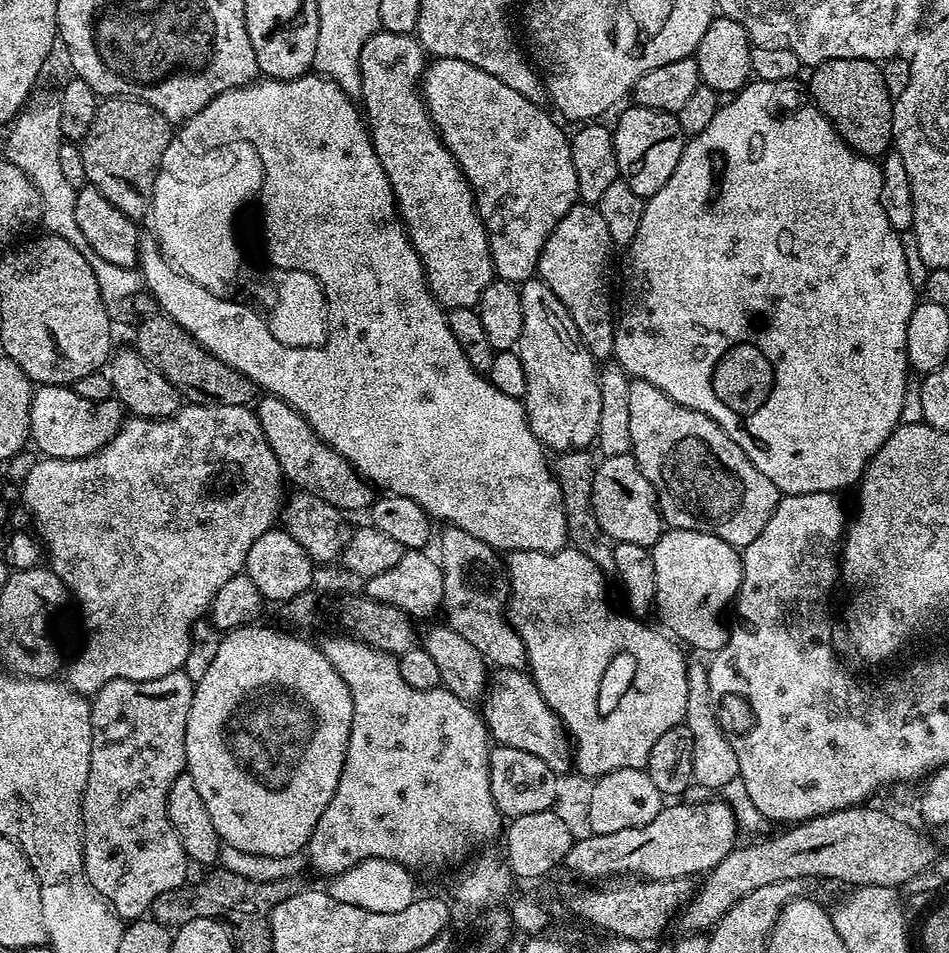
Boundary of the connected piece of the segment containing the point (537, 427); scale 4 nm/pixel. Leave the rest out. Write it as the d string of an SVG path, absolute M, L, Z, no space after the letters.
M533 278L519 285L518 291L522 302L522 334L518 351L522 366L526 370L526 394L522 403L524 413L528 415L530 430L545 449L552 451L553 448L553 453L587 449L596 439L598 414L602 414L598 361L582 342L578 326L574 326L574 318L570 318L566 306L562 306L558 294L554 294L550 286L546 286L539 278Z

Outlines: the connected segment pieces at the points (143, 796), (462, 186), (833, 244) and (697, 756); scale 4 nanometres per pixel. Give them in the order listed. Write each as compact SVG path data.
M184 671L162 674L162 678L150 678L149 680L131 680L130 678L114 678L106 682L91 697L92 705L92 753L90 754L90 774L88 785L84 791L82 802L82 822L84 823L84 873L88 879L88 885L107 900L108 907L125 922L139 920L151 909L152 903L158 898L158 894L166 894L175 888L183 888L189 879L188 868L190 861L188 855L182 850L182 842L176 833L176 827L168 817L168 795L170 786L178 777L186 772L186 718L190 718L190 706L194 681Z
M377 30L362 48L362 112L370 129L376 157L378 162L382 162L382 170L392 187L400 221L404 224L408 241L412 243L422 262L424 277L428 279L428 289L432 291L433 298L445 309L476 308L482 294L494 279L488 235L476 212L476 198L472 187L464 177L460 163L440 141L440 135L428 116L423 95L418 91L425 67L426 53L415 35L399 36L393 32Z
M753 79L745 84L729 105L720 106L718 114L714 114L710 126L706 126L706 130L702 130L702 134L691 137L685 143L682 158L678 158L678 166L674 166L674 174L670 174L666 186L662 186L662 190L647 197L642 223L638 225L638 234L626 248L628 257L624 260L624 309L621 312L619 309L616 321L614 360L615 363L622 365L629 377L645 380L652 386L658 386L674 402L698 410L709 416L714 422L718 422L718 426L722 426L722 430L726 430L726 434L730 434L730 438L734 438L734 442L738 442L738 446L742 446L742 450L750 458L750 462L754 462L756 469L766 478L770 478L770 482L774 482L774 486L783 495L797 496L798 494L818 494L819 492L840 494L843 493L843 488L848 488L851 484L853 487L859 481L865 470L868 469L868 464L874 458L874 454L883 446L886 438L890 438L890 434L895 430L897 424L901 423L902 402L906 402L906 394L910 387L910 381L908 381L910 365L906 354L906 326L910 326L910 314L918 303L918 297L916 297L918 288L917 285L910 282L910 270L906 270L906 254L902 251L900 233L892 229L886 218L886 210L882 210L880 164L873 157L858 155L837 134L836 127L820 113L815 104L805 102L801 108L792 108L791 102L776 96L776 92L778 92L777 85L765 80Z
M708 664L688 665L688 698L686 700L686 714L684 723L690 726L690 735L694 737L694 774L693 781L699 787L709 790L723 790L726 782L738 779L738 754L734 754L729 733L724 733L720 720L716 717L716 704L714 694L710 690L708 681Z

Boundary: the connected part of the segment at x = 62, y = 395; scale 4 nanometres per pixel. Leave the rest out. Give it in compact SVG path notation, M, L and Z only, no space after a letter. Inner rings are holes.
M41 384L33 391L29 406L30 440L36 443L39 455L50 460L86 458L109 444L125 419L125 409L115 398L94 402L82 398L70 386Z

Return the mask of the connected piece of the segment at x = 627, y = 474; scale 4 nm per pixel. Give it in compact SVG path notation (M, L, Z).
M630 454L605 456L596 464L592 483L592 513L608 539L616 544L633 544L651 549L662 531L662 517L654 486L646 474L642 474L638 462Z

